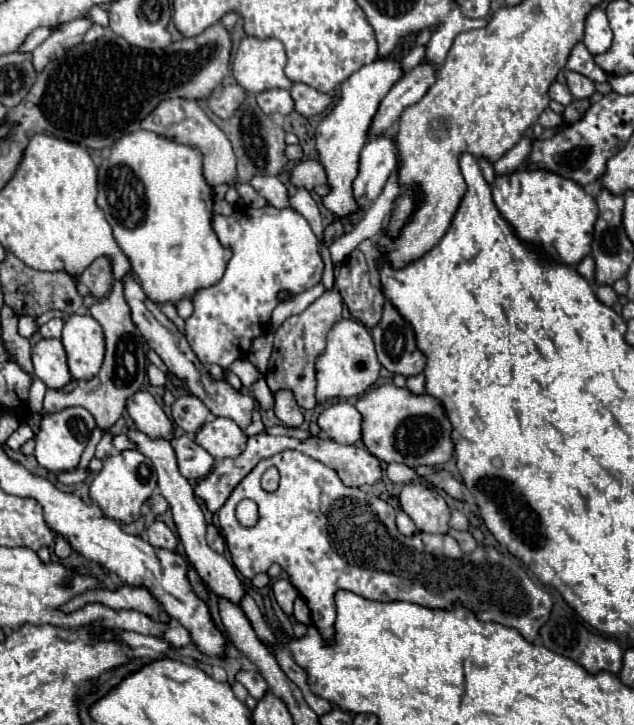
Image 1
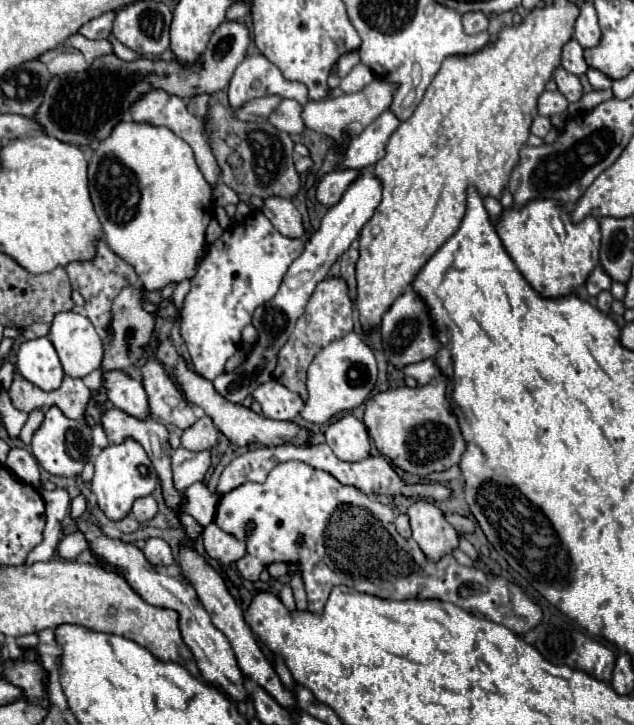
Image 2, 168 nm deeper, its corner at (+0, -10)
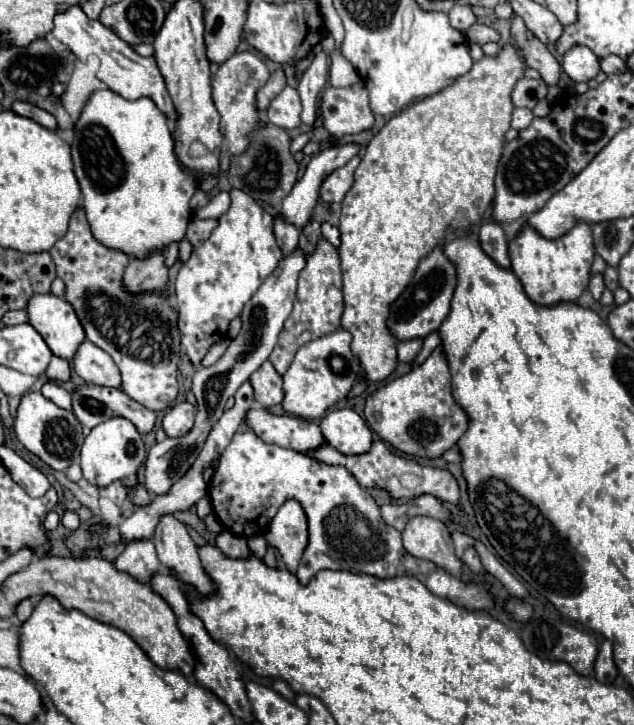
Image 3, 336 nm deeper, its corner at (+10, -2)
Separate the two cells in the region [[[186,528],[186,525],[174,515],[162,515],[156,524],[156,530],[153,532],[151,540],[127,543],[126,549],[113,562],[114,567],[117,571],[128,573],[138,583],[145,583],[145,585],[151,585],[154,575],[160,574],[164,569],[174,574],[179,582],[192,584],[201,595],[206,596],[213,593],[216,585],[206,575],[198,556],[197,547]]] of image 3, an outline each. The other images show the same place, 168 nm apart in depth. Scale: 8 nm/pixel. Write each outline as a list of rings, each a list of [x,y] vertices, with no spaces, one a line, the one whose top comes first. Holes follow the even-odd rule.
[[[164,514],[160,517],[158,524],[156,524],[156,530],[153,532],[151,541],[156,548],[162,569],[174,574],[179,582],[192,584],[198,590],[198,593],[206,596],[216,590],[216,585],[206,575],[198,556],[197,547],[186,528],[186,525],[174,515]]]
[[[134,541],[127,543],[125,548],[113,562],[116,570],[128,573],[138,583],[151,585],[154,575],[163,571],[152,541]]]

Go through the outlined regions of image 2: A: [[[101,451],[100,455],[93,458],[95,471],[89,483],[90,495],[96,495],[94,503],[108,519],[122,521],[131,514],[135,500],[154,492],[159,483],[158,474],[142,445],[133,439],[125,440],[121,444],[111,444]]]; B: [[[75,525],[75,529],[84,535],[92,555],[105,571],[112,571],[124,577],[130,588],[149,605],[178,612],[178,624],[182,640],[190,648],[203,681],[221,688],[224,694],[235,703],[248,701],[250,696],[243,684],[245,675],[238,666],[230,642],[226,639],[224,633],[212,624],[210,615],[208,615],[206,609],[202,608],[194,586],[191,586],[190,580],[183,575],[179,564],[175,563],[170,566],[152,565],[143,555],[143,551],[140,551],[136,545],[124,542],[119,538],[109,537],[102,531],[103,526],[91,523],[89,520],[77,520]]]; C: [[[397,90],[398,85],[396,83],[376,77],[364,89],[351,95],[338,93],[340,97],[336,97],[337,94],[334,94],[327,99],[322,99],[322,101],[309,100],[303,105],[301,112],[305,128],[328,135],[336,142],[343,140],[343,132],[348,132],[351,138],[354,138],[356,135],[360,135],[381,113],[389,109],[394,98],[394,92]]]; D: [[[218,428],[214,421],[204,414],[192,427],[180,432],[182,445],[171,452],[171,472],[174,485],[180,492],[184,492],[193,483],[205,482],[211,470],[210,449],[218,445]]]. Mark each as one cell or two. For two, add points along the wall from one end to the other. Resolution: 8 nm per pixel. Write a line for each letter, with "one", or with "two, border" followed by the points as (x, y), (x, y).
A: one
B: one
C: one
D: two, border (181, 446), (195, 451), (209, 450)

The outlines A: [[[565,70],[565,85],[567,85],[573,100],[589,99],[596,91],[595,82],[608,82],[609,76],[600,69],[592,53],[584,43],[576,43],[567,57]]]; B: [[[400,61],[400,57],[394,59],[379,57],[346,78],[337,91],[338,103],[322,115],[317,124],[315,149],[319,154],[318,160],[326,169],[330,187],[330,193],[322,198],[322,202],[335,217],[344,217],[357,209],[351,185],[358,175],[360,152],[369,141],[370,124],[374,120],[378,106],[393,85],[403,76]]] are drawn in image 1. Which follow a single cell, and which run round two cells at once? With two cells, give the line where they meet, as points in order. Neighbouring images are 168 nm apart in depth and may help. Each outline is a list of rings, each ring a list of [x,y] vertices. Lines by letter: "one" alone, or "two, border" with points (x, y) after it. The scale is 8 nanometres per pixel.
A: two, border (565, 70), (575, 70), (594, 82)
B: one

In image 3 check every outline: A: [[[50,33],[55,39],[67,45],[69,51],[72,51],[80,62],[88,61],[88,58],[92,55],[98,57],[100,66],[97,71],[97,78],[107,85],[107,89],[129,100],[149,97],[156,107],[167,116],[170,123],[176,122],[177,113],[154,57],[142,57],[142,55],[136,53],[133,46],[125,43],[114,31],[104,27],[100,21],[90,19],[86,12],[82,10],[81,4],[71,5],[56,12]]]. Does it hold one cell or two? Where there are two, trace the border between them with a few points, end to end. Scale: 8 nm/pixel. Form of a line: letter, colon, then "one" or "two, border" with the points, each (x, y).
A: one

